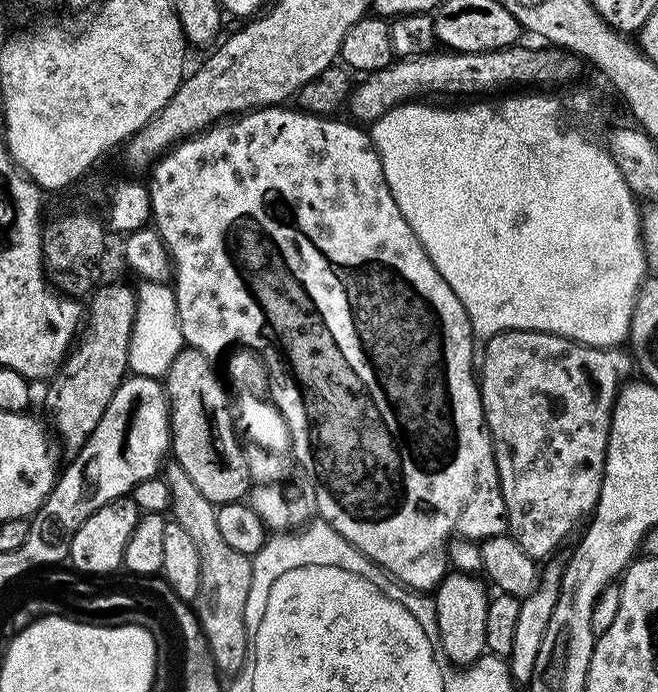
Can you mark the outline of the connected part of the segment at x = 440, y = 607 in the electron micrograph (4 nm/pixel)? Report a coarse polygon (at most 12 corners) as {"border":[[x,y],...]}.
{"border":[[449,571],[434,591],[439,646],[449,664],[486,649],[483,579]]}

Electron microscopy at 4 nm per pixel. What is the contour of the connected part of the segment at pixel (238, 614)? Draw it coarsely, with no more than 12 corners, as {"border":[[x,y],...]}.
{"border":[[167,465],[170,516],[194,538],[194,611],[212,661],[250,656],[252,561],[222,539],[217,505]]}

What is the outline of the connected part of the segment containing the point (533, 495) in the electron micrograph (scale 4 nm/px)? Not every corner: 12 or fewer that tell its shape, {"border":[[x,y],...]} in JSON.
{"border":[[487,337],[508,532],[540,562],[596,510],[634,360]]}

